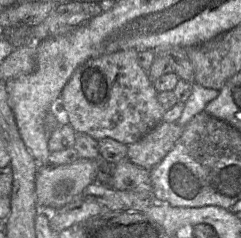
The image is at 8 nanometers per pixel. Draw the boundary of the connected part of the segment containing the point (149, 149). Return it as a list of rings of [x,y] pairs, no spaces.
[[[160,122],[137,142],[128,145],[127,158],[134,165],[150,170],[174,147],[183,132],[178,123]]]

